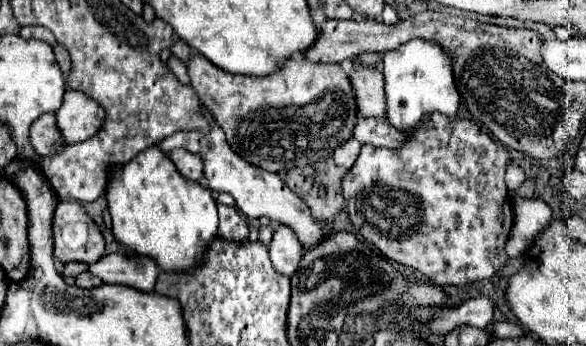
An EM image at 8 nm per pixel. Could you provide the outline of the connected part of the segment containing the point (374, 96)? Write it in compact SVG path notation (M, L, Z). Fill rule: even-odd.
M353 66L351 82L359 96L359 110L363 116L385 116L385 90L383 90L383 74L375 68L367 66Z

